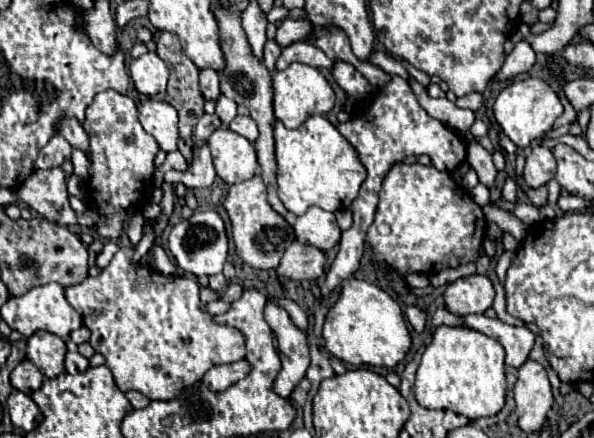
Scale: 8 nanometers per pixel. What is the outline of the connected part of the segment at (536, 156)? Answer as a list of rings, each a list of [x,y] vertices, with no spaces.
[[[535,146],[525,158],[523,178],[531,188],[539,188],[547,184],[555,176],[555,158],[549,148]]]

